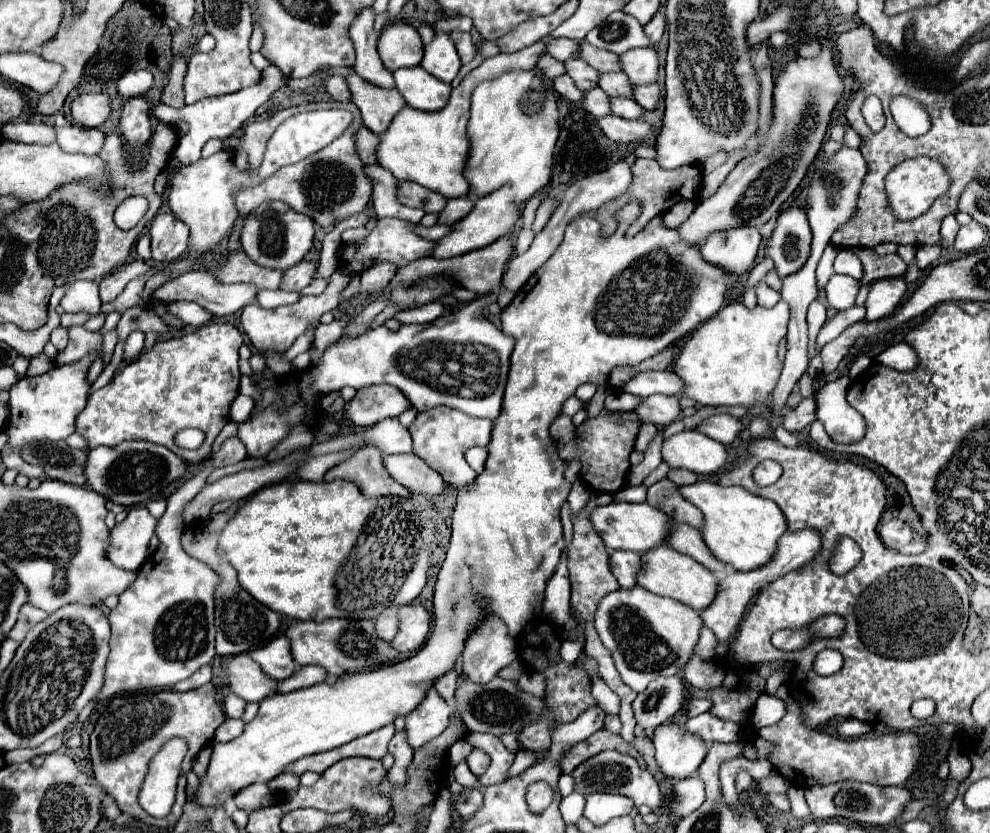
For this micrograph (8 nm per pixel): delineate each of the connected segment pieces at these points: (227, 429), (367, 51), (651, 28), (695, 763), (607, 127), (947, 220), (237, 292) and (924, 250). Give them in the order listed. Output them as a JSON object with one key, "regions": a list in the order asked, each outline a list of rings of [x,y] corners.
{"regions":[[[[229,421],[224,428],[222,429],[222,431],[220,432],[220,434],[218,435],[218,437],[215,439],[214,441],[214,451],[212,451],[212,453],[216,453],[216,449],[218,449],[218,447],[220,447],[222,445],[222,443],[231,436],[234,436],[237,434],[237,430],[238,427],[241,423],[236,423],[234,421]]],[[[364,7],[350,25],[350,39],[356,49],[354,71],[378,87],[394,87],[392,73],[384,67],[376,51],[378,33],[374,31],[374,17],[372,7]]],[[[658,11],[658,13],[654,15],[654,19],[644,27],[644,33],[648,35],[648,39],[652,39],[652,47],[658,45],[660,37],[662,37],[662,33],[664,33],[664,27],[666,27],[666,19],[664,19],[664,13],[662,13],[662,11]]],[[[664,723],[652,735],[656,761],[668,779],[680,781],[692,777],[702,765],[708,749],[702,739],[680,731],[676,725]]],[[[604,115],[604,117],[596,117],[596,123],[608,139],[620,141],[620,143],[638,145],[650,133],[650,125],[640,121],[640,119],[630,121],[630,119],[622,119],[616,115]]],[[[946,215],[942,221],[942,237],[944,237],[944,241],[948,241],[948,249],[954,247],[954,237],[956,237],[958,229],[960,229],[960,225],[954,219],[954,215]]],[[[192,271],[192,273],[186,273],[178,279],[172,279],[168,283],[164,283],[160,289],[154,291],[154,297],[156,299],[164,299],[164,303],[172,303],[172,301],[194,301],[198,303],[200,307],[212,311],[214,315],[232,315],[240,309],[244,309],[246,305],[250,303],[256,303],[258,301],[258,289],[256,285],[250,285],[250,283],[240,283],[240,285],[222,285],[218,283],[212,275],[208,275],[206,271]]],[[[924,245],[918,249],[918,267],[926,269],[930,267],[940,255],[940,247],[938,245]]]]}

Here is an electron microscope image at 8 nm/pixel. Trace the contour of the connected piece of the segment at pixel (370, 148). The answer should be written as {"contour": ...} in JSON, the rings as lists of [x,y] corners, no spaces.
{"contour":[[[360,127],[360,131],[356,131],[356,151],[362,163],[376,163],[376,147],[378,147],[378,137],[366,127]]]}

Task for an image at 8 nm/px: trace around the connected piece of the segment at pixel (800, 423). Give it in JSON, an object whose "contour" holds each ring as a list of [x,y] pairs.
{"contour":[[[814,397],[802,399],[796,409],[792,409],[784,415],[784,429],[792,431],[792,433],[800,433],[804,427],[808,427],[816,419],[816,415],[814,415],[816,409],[814,407],[816,407]]]}

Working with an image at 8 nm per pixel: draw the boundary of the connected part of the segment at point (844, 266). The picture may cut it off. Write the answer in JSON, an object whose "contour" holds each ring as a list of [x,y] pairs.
{"contour":[[[840,249],[834,259],[834,271],[850,275],[854,279],[862,277],[862,263],[850,249]]]}

